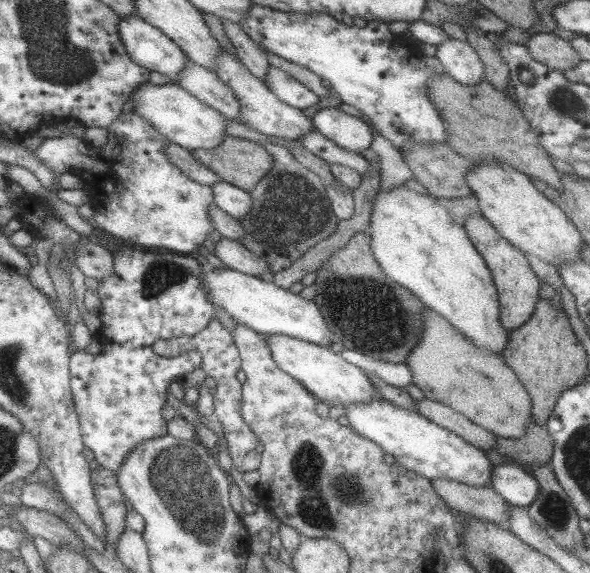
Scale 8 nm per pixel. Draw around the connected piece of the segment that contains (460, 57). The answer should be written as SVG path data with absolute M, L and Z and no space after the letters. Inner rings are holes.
M444 39L436 45L436 59L445 73L460 84L476 84L484 79L484 66L466 41Z

